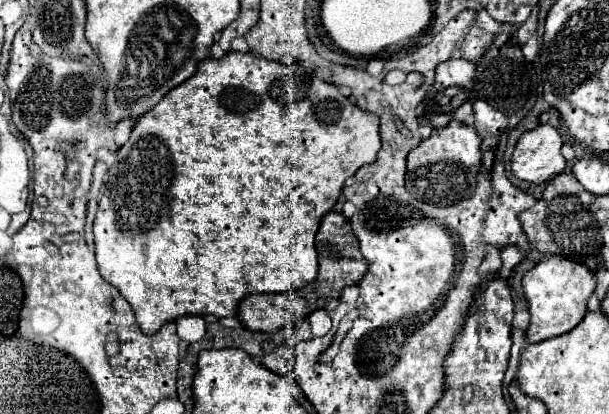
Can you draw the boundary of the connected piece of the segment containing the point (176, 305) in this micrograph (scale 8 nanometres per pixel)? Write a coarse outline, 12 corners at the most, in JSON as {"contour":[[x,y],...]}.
{"contour":[[199,63],[117,151],[99,271],[145,335],[317,279],[379,117]]}

